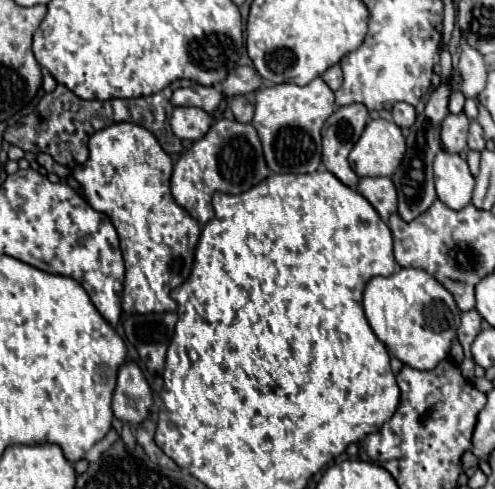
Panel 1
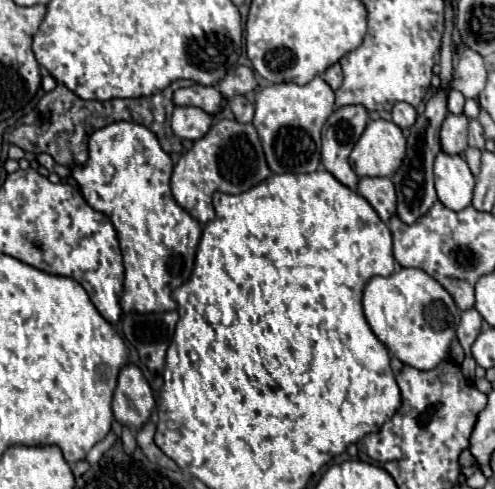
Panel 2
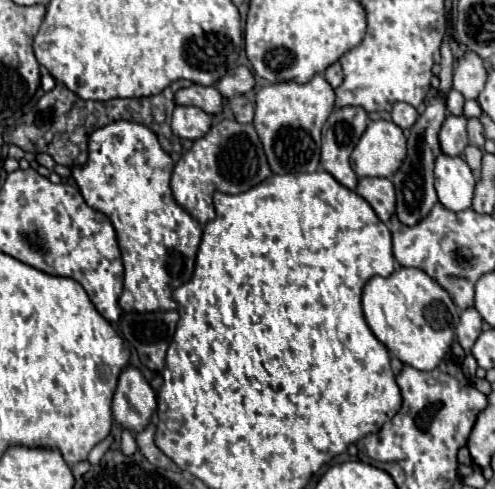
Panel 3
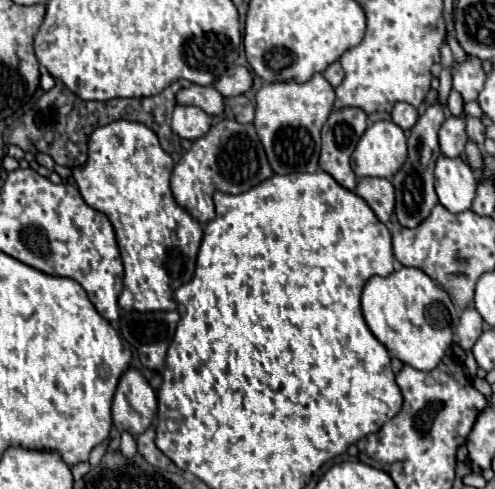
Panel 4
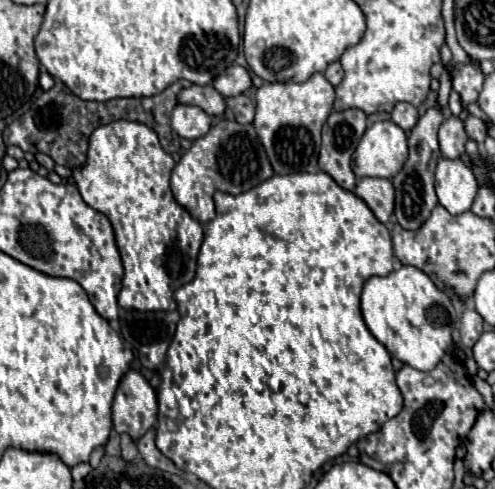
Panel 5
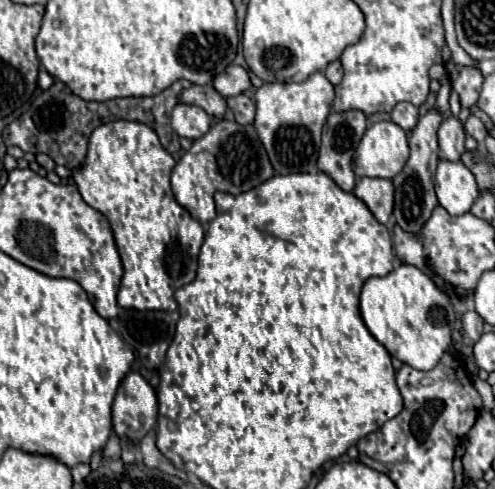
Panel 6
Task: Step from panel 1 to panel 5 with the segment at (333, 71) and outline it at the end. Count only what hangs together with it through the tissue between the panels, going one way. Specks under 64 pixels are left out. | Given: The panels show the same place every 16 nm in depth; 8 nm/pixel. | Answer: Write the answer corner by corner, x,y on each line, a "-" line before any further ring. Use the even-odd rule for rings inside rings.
336,60
336,62
332,62
332,64
330,64
328,68
326,68
324,76
328,78
328,82
330,82
332,86
340,84
340,80
342,80
342,76
344,76
344,72
342,72
342,66
340,66
340,62
338,62
338,60

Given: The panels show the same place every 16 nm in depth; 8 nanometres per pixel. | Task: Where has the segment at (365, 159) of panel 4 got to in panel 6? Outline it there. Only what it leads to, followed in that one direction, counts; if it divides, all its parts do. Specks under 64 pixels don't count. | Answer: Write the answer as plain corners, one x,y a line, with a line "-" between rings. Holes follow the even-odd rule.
394,122
372,124
356,148
354,174
358,178
388,178
392,180
408,160
406,132

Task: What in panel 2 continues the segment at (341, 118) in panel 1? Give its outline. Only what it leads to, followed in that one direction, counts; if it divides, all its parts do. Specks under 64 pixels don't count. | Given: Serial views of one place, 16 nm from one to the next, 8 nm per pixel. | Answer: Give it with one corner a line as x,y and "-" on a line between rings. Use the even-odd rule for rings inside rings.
344,106
330,114
322,130
322,166
344,186
356,188
358,176
350,166
350,152
368,124
368,112
362,106

